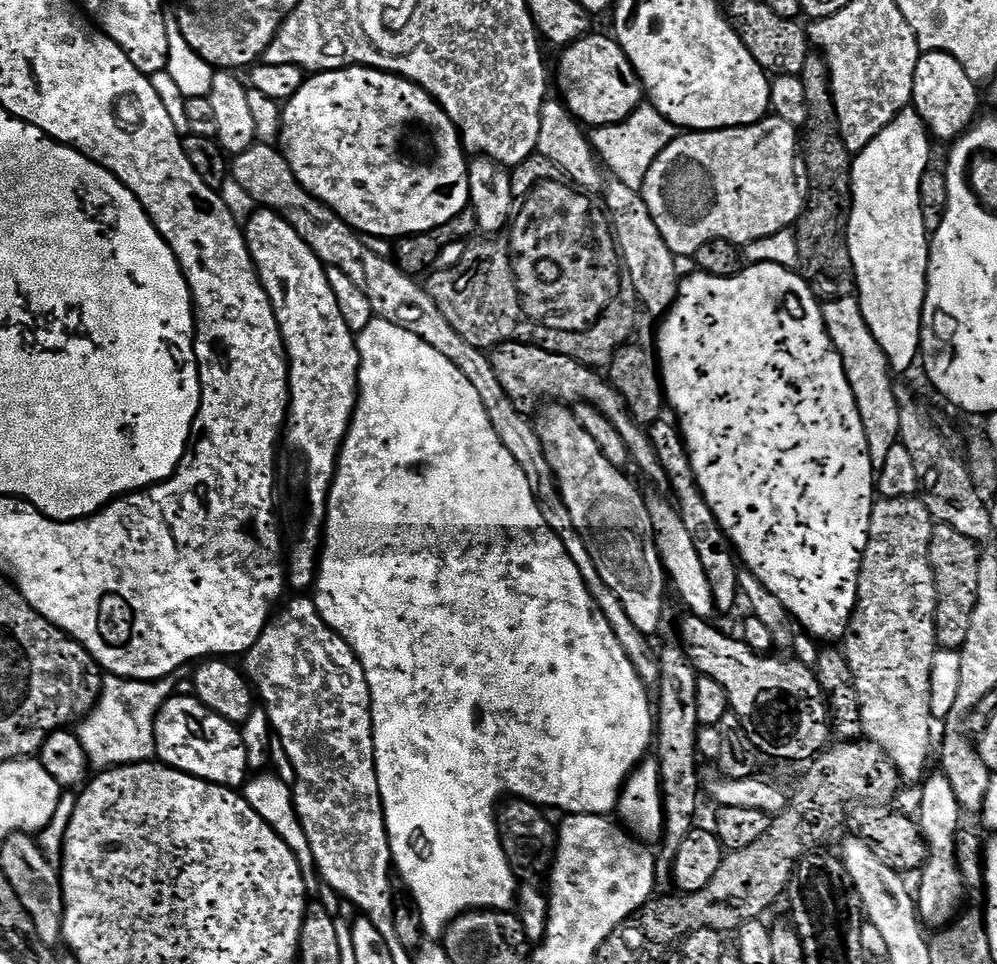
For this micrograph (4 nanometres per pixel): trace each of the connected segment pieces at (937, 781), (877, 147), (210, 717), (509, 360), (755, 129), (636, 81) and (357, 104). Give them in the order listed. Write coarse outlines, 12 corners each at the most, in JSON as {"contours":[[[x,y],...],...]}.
{"contours":[[[929,775],[918,823],[930,855],[914,892],[921,925],[939,930],[966,895],[956,865],[962,809]],[[928,127],[852,161],[855,295],[891,371],[921,359]],[[195,695],[156,716],[156,756],[224,788],[249,779],[244,733]],[[511,340],[491,349],[514,410],[594,406],[652,484],[666,470],[622,394],[597,369]],[[798,128],[685,131],[642,195],[677,258],[791,229]],[[611,35],[561,52],[554,84],[593,129],[640,107],[644,87]],[[309,75],[294,178],[395,241],[469,207],[464,141],[422,86]]]}

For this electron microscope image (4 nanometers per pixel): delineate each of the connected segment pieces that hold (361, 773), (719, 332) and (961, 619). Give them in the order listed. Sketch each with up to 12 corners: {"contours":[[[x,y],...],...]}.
{"contours":[[[296,594],[242,671],[319,879],[394,930],[362,662]],[[799,271],[679,281],[667,407],[739,563],[843,641],[878,499]],[[936,524],[936,643],[966,642],[978,594],[981,549]]]}

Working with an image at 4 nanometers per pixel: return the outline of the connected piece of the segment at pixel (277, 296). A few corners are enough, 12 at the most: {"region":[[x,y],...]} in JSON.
{"region":[[279,212],[243,225],[284,324],[348,328],[328,268]]}

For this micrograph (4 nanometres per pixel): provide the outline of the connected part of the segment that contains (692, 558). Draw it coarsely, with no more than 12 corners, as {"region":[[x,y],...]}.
{"region":[[645,500],[660,561],[691,615],[712,620],[714,594],[680,512]]}

